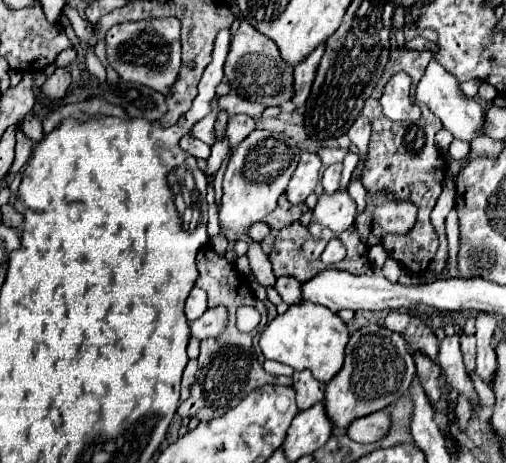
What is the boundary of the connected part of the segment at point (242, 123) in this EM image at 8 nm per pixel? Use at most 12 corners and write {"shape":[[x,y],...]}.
{"shape":[[247,114],[231,116],[227,136],[231,148],[255,130],[255,120]]}

